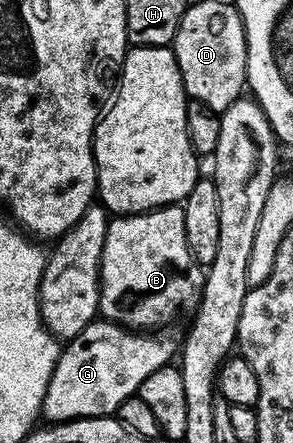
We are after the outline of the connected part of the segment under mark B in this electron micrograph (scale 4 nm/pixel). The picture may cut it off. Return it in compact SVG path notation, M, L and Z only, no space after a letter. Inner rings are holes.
M164 205L148 209L145 213L117 215L107 227L107 239L103 239L101 256L101 308L100 316L130 331L153 331L156 325L165 325L177 317L180 309L196 306L205 274L201 264L187 247L187 227L183 227L181 205Z

